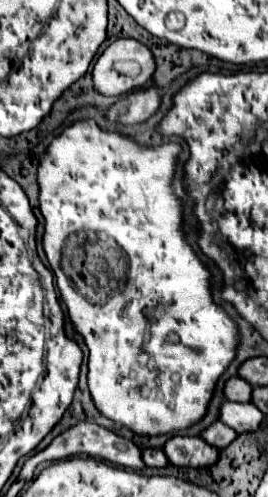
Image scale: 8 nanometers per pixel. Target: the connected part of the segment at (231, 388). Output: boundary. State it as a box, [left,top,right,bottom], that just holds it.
[223,376,251,402]

